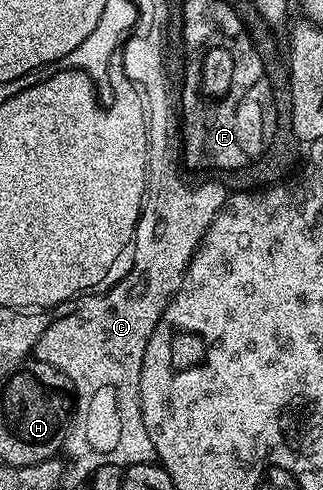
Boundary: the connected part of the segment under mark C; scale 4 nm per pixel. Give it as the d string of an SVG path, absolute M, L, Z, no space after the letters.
M155 110L148 112L148 191L144 194L144 210L140 213L136 238L130 249L132 269L103 294L85 295L70 314L49 319L34 349L35 359L58 369L68 379L74 393L72 423L64 439L62 452L84 474L91 474L98 466L151 464L156 460L154 442L150 442L150 434L146 434L146 422L142 422L140 375L143 355L146 354L150 334L154 334L154 326L158 326L168 301L180 289L184 272L188 269L200 239L230 195L218 181L211 178L205 179L205 184L184 184L179 174L182 171L180 141L168 126L162 126L164 122L156 113Z

